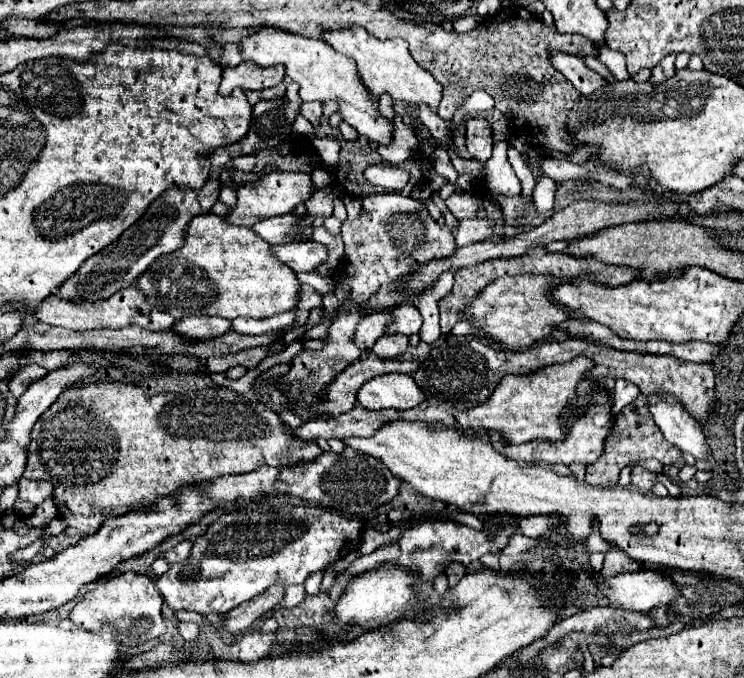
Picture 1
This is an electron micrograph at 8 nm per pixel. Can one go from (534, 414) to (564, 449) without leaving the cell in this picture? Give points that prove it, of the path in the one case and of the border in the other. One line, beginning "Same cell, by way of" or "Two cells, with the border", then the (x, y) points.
Two cells, with the border (488, 434), (500, 434), (501, 443), (520, 445), (537, 439), (552, 442), (564, 439), (566, 429)

